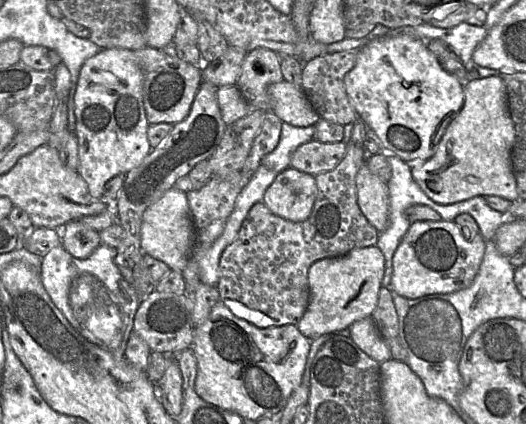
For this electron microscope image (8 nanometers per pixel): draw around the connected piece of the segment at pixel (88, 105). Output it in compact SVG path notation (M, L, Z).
M122 48L102 49L88 58L79 72L74 94L79 159L77 171L86 182L90 195L97 199L104 199L104 186L108 180L116 175L126 175L138 167L152 150L147 139L149 123L143 103L143 71L134 51Z

